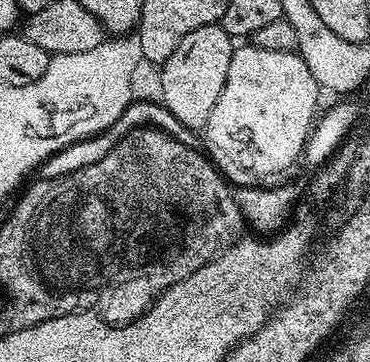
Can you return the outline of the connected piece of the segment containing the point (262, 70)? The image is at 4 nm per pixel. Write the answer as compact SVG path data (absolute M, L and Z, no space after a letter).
M250 45L236 46L231 52L225 89L221 89L221 97L217 97L217 105L213 105L213 113L209 113L205 128L205 147L207 143L210 160L232 184L238 185L255 185L266 175L285 170L304 153L307 138L317 119L315 106L319 103L319 95L321 88L317 81L313 81L309 65L305 65L296 52L273 53L270 49L257 49Z

